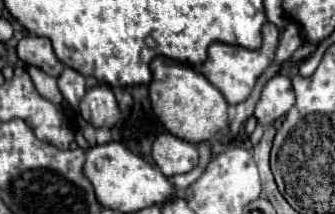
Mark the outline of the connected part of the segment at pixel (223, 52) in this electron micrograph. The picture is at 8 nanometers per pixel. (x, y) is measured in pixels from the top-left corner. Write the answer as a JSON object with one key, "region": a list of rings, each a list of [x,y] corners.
{"region":[[[265,23],[263,29],[263,45],[257,51],[247,51],[239,45],[225,45],[225,43],[213,43],[209,47],[209,57],[201,65],[201,73],[223,93],[229,105],[237,105],[245,101],[257,81],[257,77],[267,69],[267,65],[273,61],[275,47],[279,43],[279,31],[273,23]]]}

